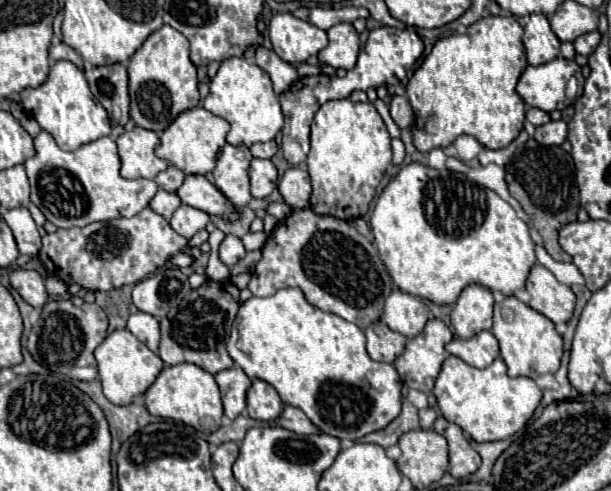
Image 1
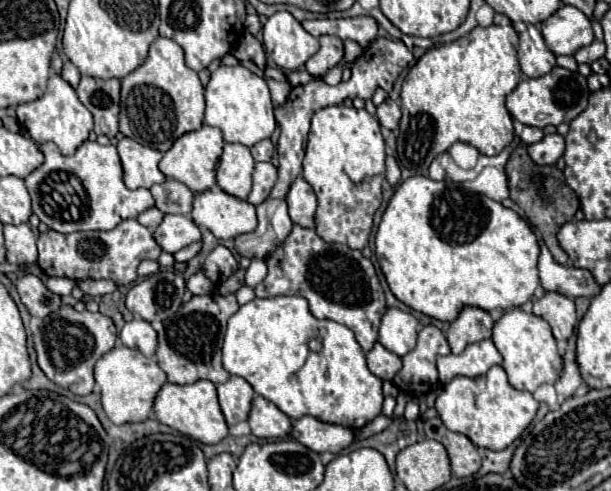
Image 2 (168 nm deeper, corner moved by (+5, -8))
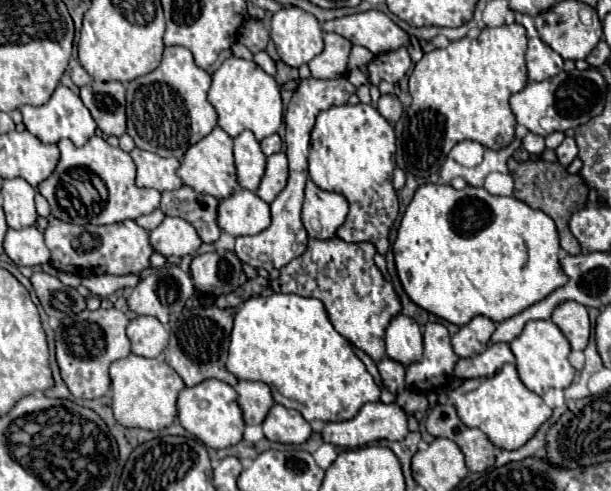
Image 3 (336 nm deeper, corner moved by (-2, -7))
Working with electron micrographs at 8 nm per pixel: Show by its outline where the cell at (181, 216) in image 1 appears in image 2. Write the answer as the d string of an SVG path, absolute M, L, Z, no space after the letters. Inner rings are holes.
M165 215L161 225L155 229L155 241L167 253L177 253L179 249L201 239L201 231L189 215Z

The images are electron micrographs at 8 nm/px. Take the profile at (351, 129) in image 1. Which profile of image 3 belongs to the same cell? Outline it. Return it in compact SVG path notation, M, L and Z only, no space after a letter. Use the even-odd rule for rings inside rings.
M344 104L320 112L310 138L308 172L312 182L322 190L342 194L350 204L346 222L338 228L338 238L346 242L374 242L382 256L390 248L388 234L398 216L398 198L392 188L394 152L396 136L392 126L368 104Z

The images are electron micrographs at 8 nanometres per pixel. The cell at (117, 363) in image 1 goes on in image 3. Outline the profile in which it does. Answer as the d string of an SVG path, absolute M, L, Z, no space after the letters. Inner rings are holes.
M130 354L122 360L116 360L110 366L110 378L112 378L112 392L114 392L112 410L114 410L114 418L122 426L156 432L168 428L176 420L178 392L186 384L162 358L142 358Z

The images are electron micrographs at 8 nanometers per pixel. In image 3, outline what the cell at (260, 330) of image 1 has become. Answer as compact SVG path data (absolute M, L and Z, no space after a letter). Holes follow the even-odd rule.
M272 294L266 298L256 296L246 300L234 316L226 368L238 380L260 380L268 384L278 404L298 410L308 422L350 420L366 402L380 400L380 386L368 374L362 360L354 354L352 344L334 330L324 304L316 298L304 298L296 294Z

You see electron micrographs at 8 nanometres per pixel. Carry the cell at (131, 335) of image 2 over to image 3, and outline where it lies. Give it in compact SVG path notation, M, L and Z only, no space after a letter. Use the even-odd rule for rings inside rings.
M138 316L128 324L132 352L144 358L158 358L168 344L168 330L154 316Z

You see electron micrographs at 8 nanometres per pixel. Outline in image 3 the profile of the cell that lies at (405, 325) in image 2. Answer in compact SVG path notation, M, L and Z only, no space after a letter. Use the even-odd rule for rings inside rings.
M396 316L386 330L386 354L388 358L408 366L422 356L422 332L420 326L408 316Z

